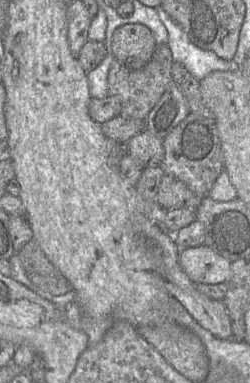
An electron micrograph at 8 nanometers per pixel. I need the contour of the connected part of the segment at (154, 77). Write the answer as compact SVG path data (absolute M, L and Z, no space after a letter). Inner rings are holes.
M168 44L157 45L151 60L141 69L129 69L115 59L111 64L107 81L108 95L118 96L121 99L122 109L119 115L145 121L168 85L173 81L172 63L172 53Z

